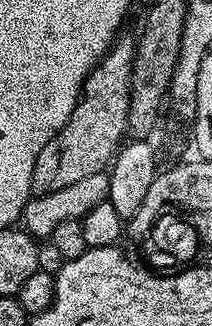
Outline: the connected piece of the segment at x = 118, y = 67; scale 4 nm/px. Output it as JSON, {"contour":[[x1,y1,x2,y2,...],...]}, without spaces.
{"contour":[[118,37,108,52,98,62,97,67,85,78,81,87,81,97,67,124,47,144,43,144,43,152,39,152,39,160,35,160,33,173,33,189,38,195,57,192,61,188,70,187,79,180,86,179,92,173,104,171,117,157,127,138,129,129,129,97,131,96,131,72,133,71,134,39]]}

